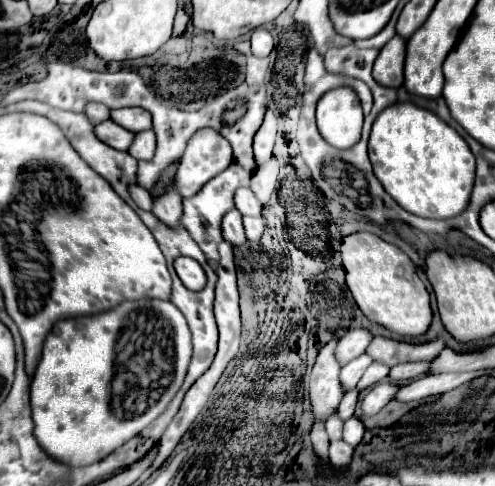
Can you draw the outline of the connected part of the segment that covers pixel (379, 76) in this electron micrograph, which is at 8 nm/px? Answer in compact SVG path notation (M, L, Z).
M392 37L382 49L380 55L374 63L374 71L372 77L384 85L384 87L392 87L398 89L404 83L404 55L406 55L406 41L402 37Z

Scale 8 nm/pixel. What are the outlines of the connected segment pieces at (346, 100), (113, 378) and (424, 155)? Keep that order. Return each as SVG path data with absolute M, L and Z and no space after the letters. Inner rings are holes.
M332 89L320 101L316 109L318 131L324 141L336 149L350 149L362 135L362 107L358 95L348 89Z
M134 301L92 317L62 319L44 341L42 359L30 383L34 437L46 453L68 467L88 467L106 459L160 417L184 383L192 361L190 329L170 301Z
M412 103L390 105L374 121L368 153L384 191L408 213L424 219L452 219L468 207L476 159L466 141L432 111Z

